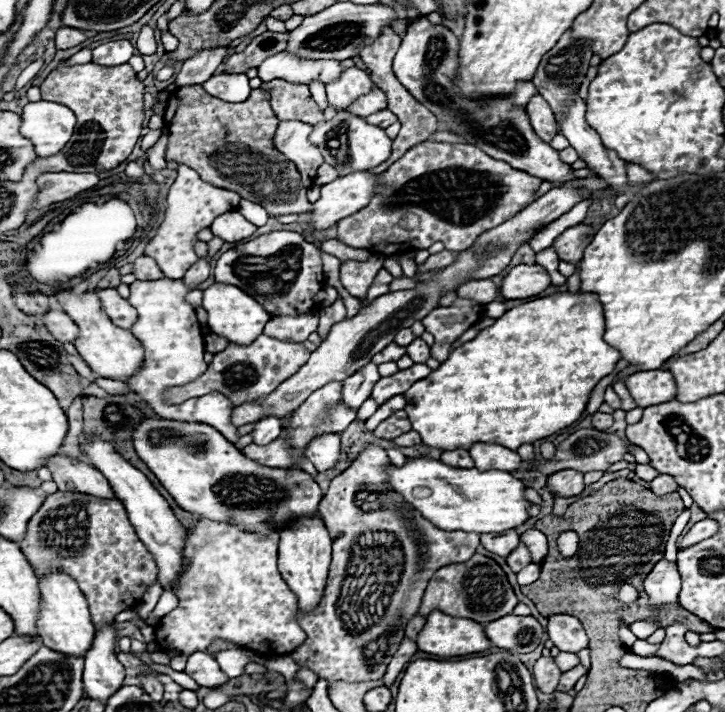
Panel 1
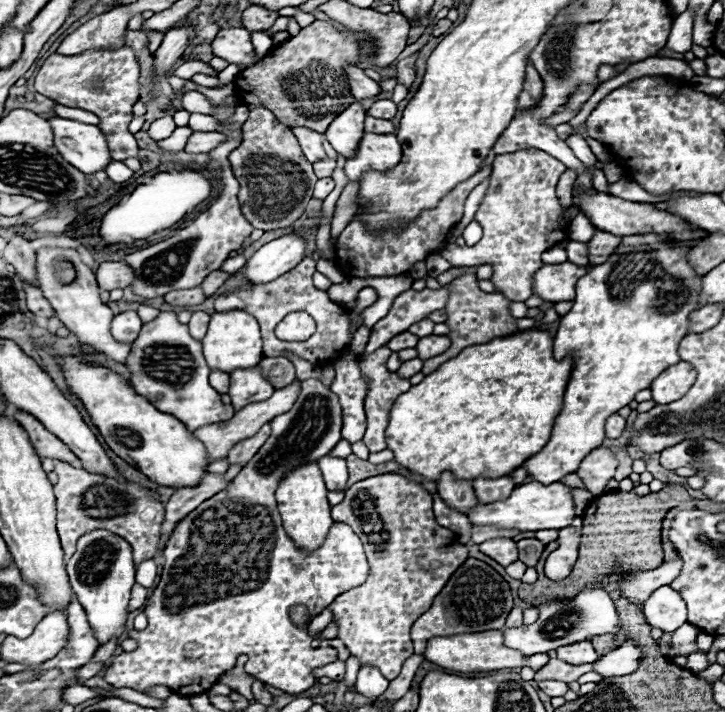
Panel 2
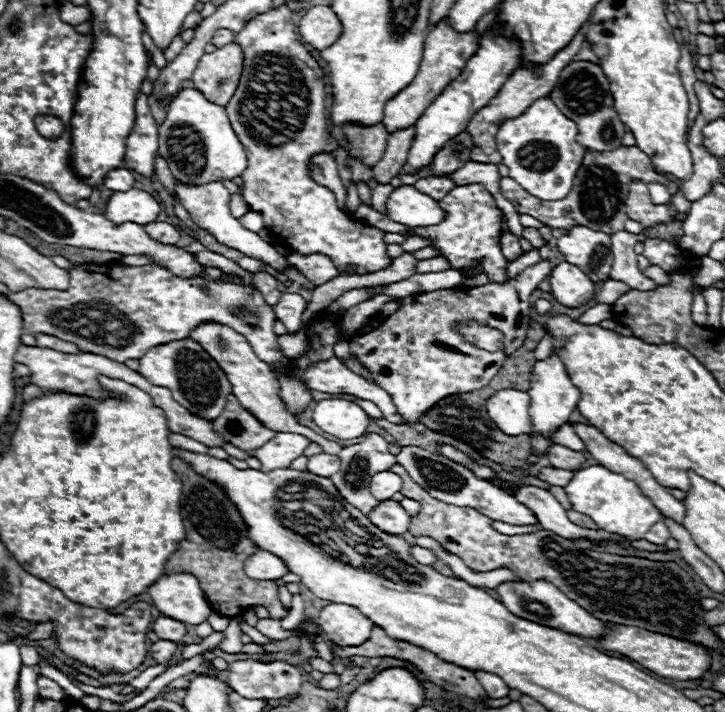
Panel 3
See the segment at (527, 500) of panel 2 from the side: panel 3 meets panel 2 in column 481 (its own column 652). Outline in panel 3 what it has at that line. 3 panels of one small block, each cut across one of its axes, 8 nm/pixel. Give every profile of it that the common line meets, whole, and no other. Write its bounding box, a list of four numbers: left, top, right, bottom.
[564,464,660,538]

